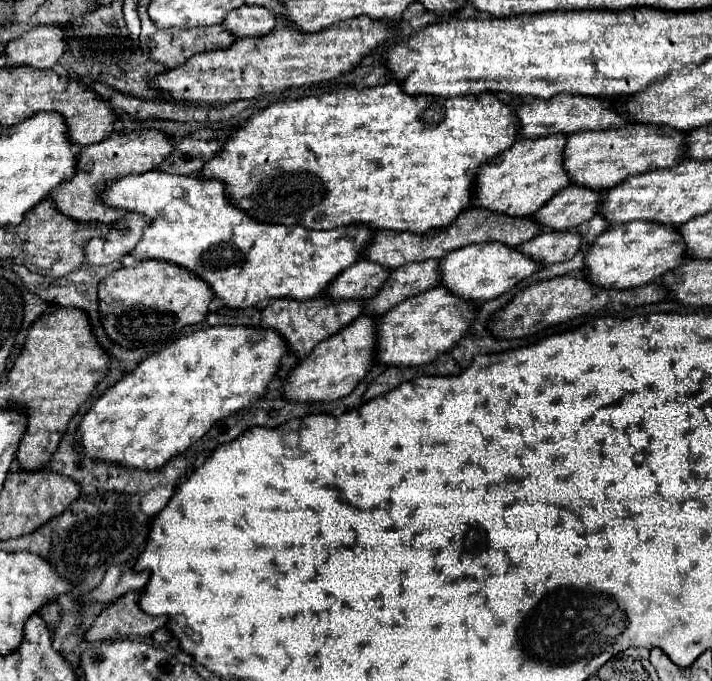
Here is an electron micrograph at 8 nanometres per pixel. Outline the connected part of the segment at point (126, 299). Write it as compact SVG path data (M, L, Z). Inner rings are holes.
M144 260L106 276L98 288L98 298L102 326L110 340L124 348L142 348L166 340L166 332L178 332L184 326L202 322L214 300L214 292L202 278L194 276L194 272L184 270L184 266Z

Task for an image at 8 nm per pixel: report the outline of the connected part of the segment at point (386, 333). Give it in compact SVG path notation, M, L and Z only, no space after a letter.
M446 286L426 290L406 302L400 302L382 316L382 342L378 344L378 362L390 366L420 366L450 352L470 330L478 316L476 302L452 294Z

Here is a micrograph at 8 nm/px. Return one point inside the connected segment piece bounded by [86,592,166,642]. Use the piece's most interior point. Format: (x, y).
(123, 618)

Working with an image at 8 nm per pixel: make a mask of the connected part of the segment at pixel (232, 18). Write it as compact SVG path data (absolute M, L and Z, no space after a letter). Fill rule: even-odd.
M248 4L232 10L224 20L224 26L236 38L262 36L262 34L274 30L276 24L278 24L278 14L270 12L264 6L248 6Z

